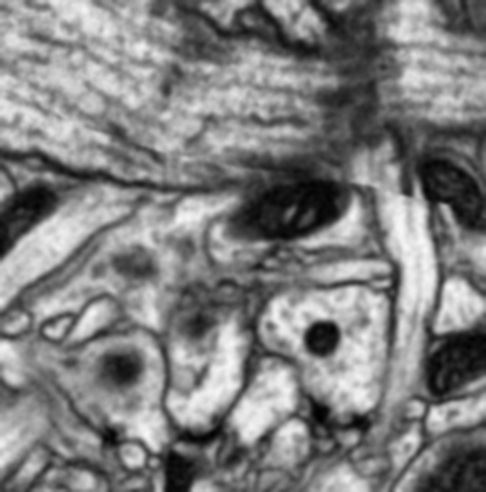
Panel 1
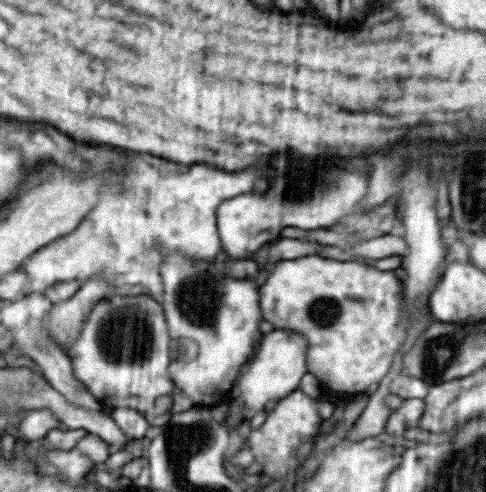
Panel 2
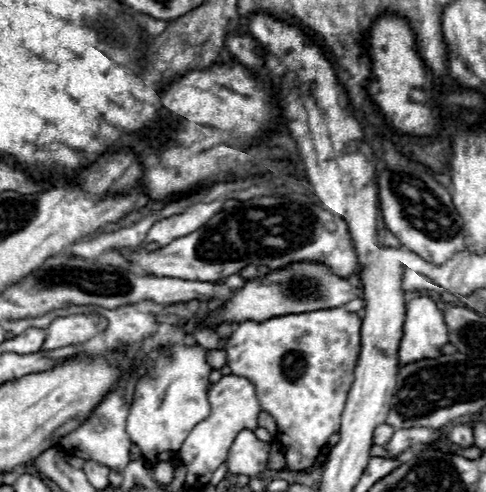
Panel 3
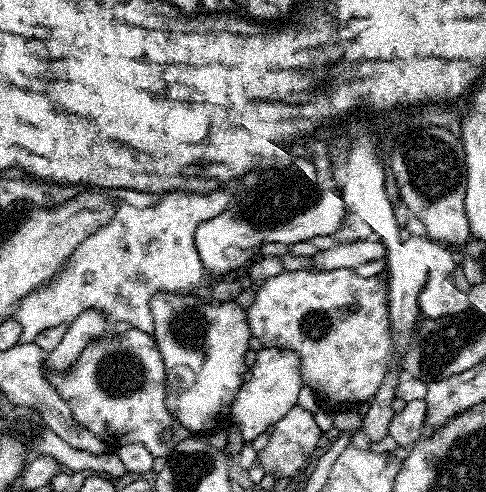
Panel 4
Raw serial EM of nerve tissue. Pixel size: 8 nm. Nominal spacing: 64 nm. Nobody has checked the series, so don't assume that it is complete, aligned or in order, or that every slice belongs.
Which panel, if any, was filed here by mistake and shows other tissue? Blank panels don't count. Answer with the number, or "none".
none

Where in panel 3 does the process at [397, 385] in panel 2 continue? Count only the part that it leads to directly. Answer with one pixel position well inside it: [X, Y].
[383, 434]

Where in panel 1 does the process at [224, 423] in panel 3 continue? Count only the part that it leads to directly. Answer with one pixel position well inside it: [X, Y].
[274, 395]

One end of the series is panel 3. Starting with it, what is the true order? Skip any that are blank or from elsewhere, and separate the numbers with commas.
3, 1, 4, 2

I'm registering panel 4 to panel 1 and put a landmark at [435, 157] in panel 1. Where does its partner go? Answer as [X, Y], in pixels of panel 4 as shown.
[411, 124]

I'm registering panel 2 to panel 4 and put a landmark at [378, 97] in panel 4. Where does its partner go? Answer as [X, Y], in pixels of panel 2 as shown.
[441, 116]

